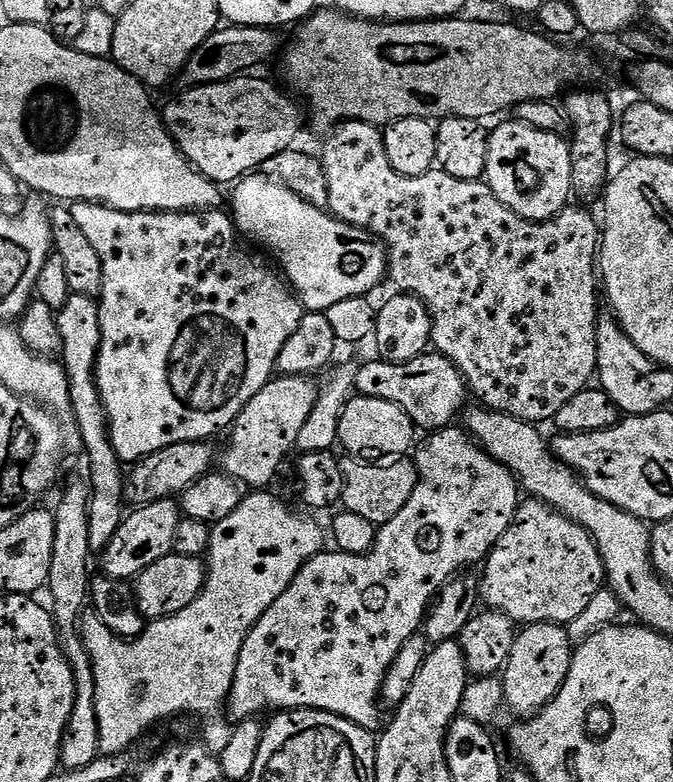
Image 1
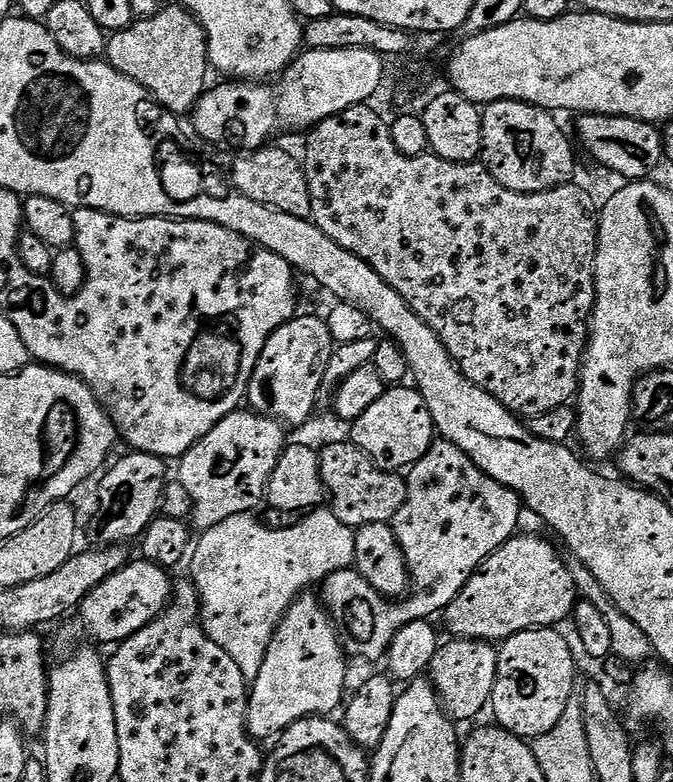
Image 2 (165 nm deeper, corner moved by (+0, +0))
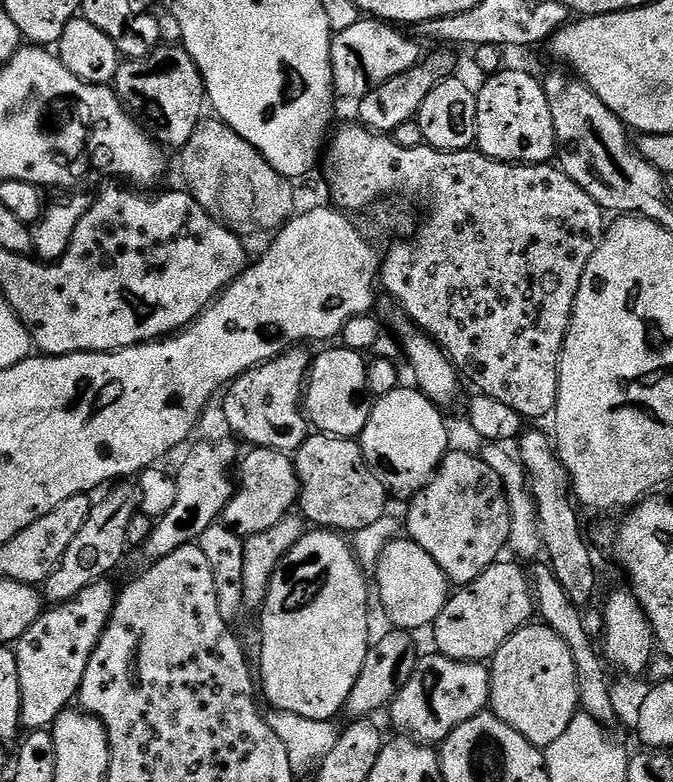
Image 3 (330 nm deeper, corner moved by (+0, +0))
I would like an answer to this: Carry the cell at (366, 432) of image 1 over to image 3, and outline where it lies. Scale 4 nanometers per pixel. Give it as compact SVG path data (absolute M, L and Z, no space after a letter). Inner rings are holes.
M412 386L395 388L373 403L370 422L366 422L358 443L370 470L389 497L411 501L436 475L450 450L448 428L440 412L443 411Z

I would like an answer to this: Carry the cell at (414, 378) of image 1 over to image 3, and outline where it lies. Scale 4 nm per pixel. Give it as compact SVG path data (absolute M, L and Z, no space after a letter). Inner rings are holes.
M328 346L310 364L304 386L302 407L305 417L317 433L325 436L359 438L366 422L370 422L374 397L368 389L368 364L359 352L343 346Z

